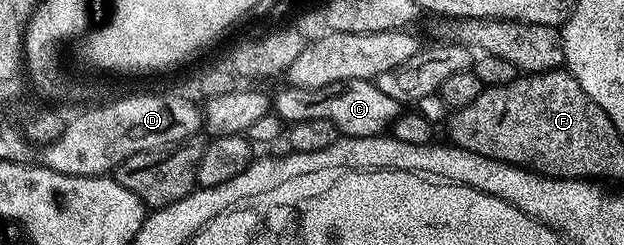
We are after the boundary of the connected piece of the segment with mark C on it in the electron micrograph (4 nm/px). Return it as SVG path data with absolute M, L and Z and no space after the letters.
M344 80L324 88L296 88L287 85L272 98L272 110L283 123L293 124L306 120L330 120L339 135L347 138L377 138L393 127L400 115L400 104L382 92L377 81Z

